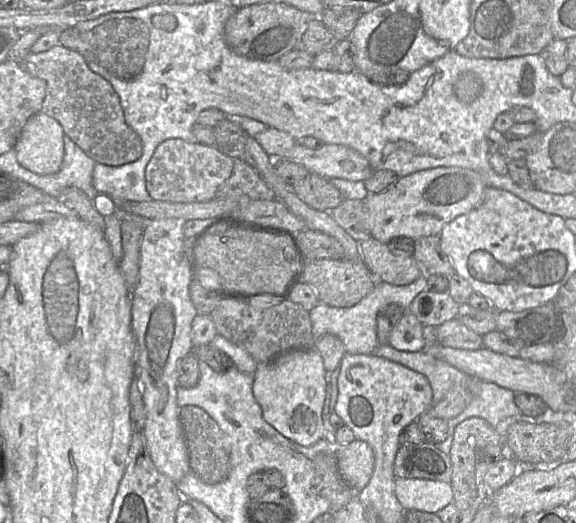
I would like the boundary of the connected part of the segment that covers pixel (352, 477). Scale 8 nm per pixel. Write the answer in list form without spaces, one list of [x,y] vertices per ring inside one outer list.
[[[356,439],[335,446],[335,455],[342,478],[357,492],[362,490],[374,472],[375,456],[372,447]]]

